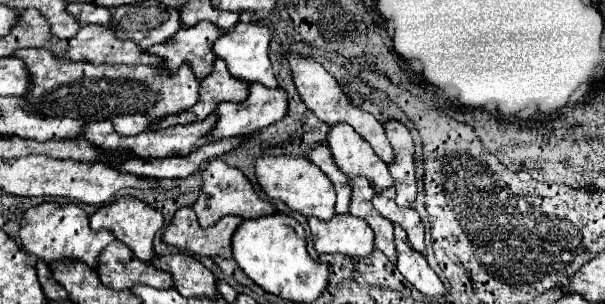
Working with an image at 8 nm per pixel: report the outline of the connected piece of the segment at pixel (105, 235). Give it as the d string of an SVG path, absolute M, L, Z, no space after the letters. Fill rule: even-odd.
M45 202L39 206L29 208L23 214L21 220L21 244L23 248L45 260L45 262L53 262L53 260L61 260L61 258L71 258L71 260L79 260L85 262L87 266L95 268L99 252L111 242L115 240L115 236L111 232L93 232L89 226L89 218L85 214L85 210L77 204L57 204L57 202Z

